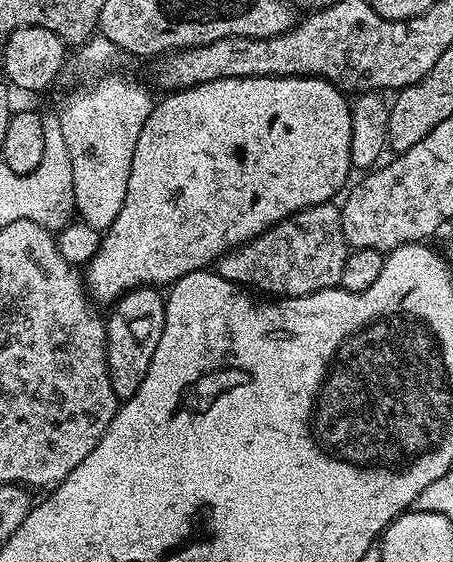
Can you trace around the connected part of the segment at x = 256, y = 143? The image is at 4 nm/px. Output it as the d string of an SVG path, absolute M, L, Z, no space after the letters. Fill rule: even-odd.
M320 76L217 78L213 82L205 82L192 88L180 88L162 98L164 100L160 104L158 101L152 107L149 118L145 118L145 126L141 126L141 138L137 138L137 150L133 150L133 166L129 170L129 190L125 190L125 206L121 206L121 214L117 214L117 218L113 218L113 222L102 233L99 248L85 265L87 291L90 299L99 306L114 305L119 297L132 292L134 288L170 286L185 278L185 274L210 269L220 256L257 238L273 225L289 219L294 212L334 201L344 191L343 183L346 182L347 175L352 175L353 172L349 158L352 101L342 88L328 80L322 80Z

